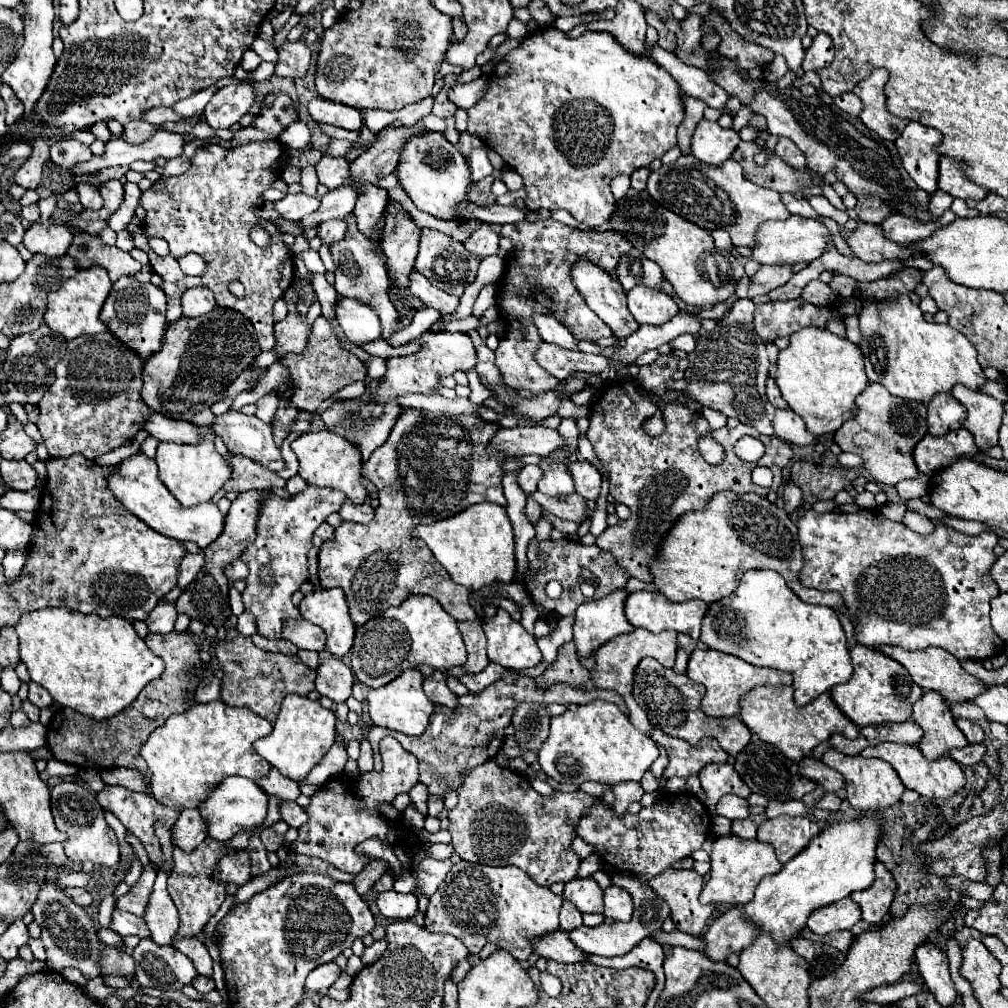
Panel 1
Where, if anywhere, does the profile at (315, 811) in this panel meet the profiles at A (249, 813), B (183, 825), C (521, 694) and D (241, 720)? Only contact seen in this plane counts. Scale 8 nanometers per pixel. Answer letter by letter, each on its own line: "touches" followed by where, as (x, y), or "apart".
A: apart
B: apart
C: touches (402, 749)
D: apart

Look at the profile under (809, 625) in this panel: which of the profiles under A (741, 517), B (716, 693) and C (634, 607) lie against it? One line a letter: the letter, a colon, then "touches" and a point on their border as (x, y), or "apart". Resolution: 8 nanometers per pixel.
A: touches (785, 582)
B: touches (752, 664)
C: touches (702, 620)

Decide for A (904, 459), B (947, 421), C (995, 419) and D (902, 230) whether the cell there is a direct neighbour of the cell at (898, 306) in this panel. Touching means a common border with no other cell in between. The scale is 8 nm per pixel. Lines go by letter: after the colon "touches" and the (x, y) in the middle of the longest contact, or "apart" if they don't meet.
A: touches (895, 395)
B: touches (938, 394)
C: touches (965, 386)
D: apart

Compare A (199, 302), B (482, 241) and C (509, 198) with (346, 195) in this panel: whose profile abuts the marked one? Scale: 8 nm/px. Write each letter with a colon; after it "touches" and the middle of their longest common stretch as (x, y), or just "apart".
A: apart
B: apart
C: apart

